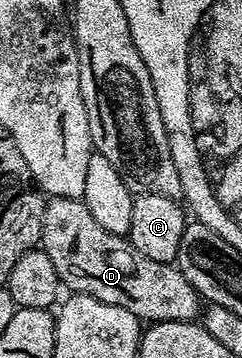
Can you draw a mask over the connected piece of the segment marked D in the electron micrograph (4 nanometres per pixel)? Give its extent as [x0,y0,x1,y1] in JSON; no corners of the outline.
[41,199,200,323]

